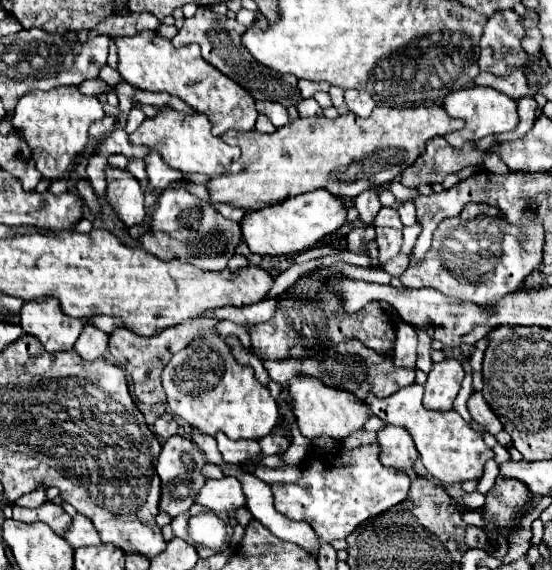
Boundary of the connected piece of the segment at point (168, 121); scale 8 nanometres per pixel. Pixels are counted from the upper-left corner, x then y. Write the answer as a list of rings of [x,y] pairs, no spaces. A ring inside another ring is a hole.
[[[167,106],[159,108],[161,112],[155,118],[147,118],[143,120],[143,124],[139,126],[139,130],[135,130],[135,134],[131,136],[131,140],[151,148],[151,150],[159,150],[163,160],[181,172],[201,172],[207,174],[211,178],[215,176],[223,176],[223,174],[239,174],[239,170],[243,170],[241,164],[241,150],[235,146],[225,144],[221,138],[215,138],[211,134],[211,122],[205,118],[205,114],[181,114],[175,112]]]

